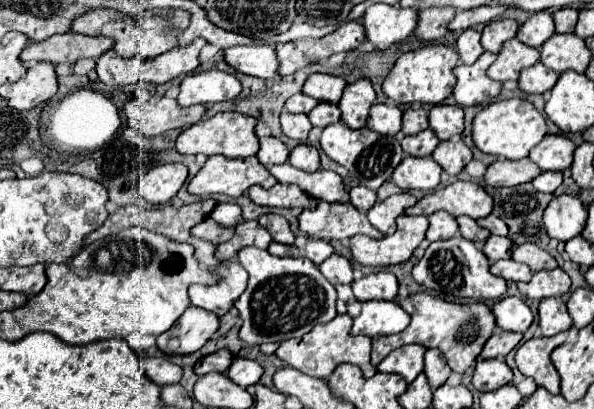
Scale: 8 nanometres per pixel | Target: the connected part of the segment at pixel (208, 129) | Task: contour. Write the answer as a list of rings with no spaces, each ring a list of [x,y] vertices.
[[[220,112],[212,118],[202,118],[200,122],[182,130],[182,134],[176,140],[176,150],[180,154],[206,154],[206,156],[224,154],[228,158],[256,156],[258,138],[254,134],[254,124],[256,120],[252,116],[246,116],[240,112]]]

